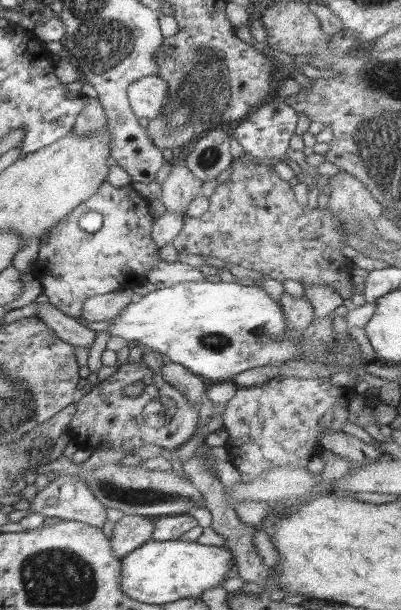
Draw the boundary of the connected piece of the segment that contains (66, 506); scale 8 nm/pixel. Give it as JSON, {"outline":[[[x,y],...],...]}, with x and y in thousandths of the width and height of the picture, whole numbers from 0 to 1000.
{"outline":[[[175,777],[140,779],[140,784],[92,805],[90,813],[77,820],[72,839],[105,843],[120,849],[152,849],[152,852],[200,854],[239,866],[252,866],[264,856],[264,831],[229,810],[227,800],[209,785]]]}

